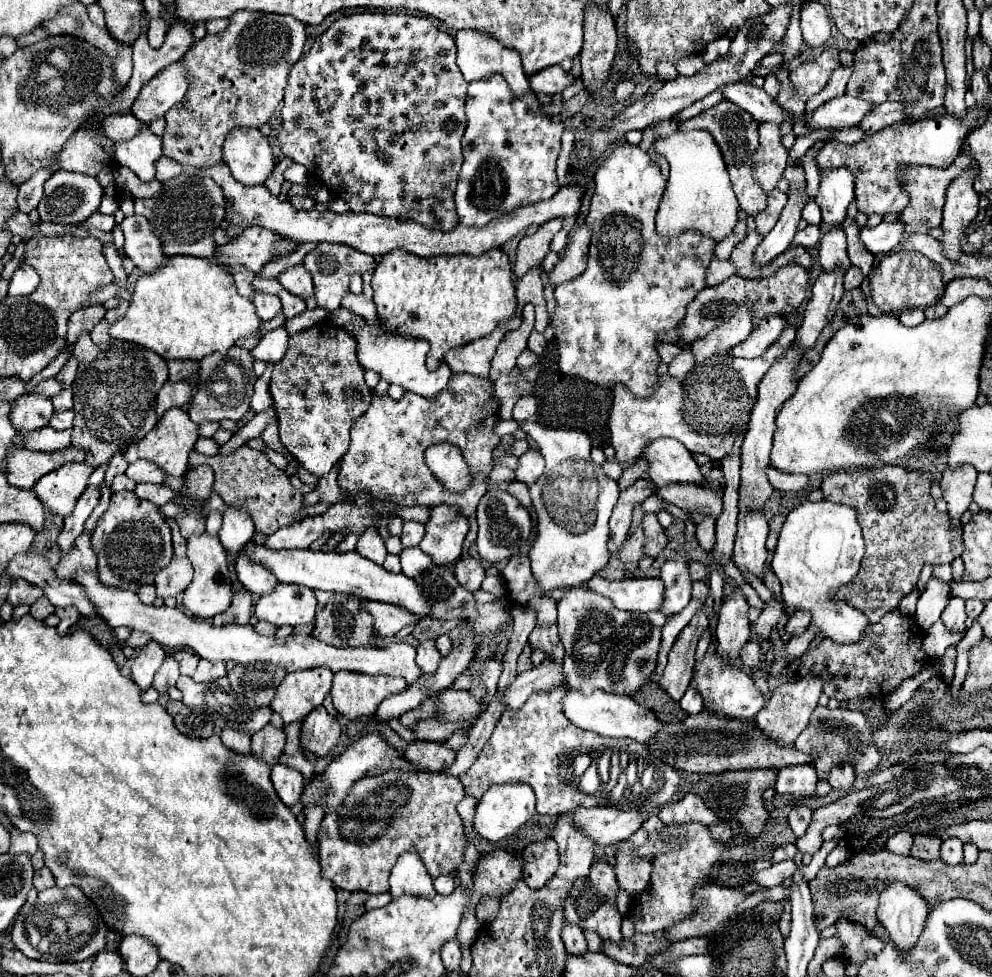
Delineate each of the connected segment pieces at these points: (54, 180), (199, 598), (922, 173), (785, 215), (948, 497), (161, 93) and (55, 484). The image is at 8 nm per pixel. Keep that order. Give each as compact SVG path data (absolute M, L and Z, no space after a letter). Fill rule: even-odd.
M58 170L54 172L46 184L44 184L44 196L38 202L38 214L40 222L56 222L56 224L80 224L84 222L92 212L98 210L102 198L102 186L96 178L88 174Z
M200 534L188 538L188 560L194 566L194 580L184 590L184 608L204 620L224 612L232 602L232 584L230 584L226 550L222 548L218 536Z
M960 154L956 158L956 162L948 168L928 168L928 166L918 166L918 168L912 168L908 166L906 174L904 174L904 188L906 192L910 194L910 204L904 208L904 212L900 214L900 222L908 224L908 234L914 234L914 232L922 232L930 226L936 228L942 224L942 206L944 206L944 198L946 198L946 188L948 188L948 182L952 178L956 178L956 174L962 174L964 170L968 170L972 166L972 160L966 156L966 154Z
M798 190L788 192L788 204L782 210L780 220L770 230L770 234L764 236L762 244L754 252L758 268L768 264L772 258L776 258L778 254L782 254L788 248L788 244L792 242L792 238L796 234L796 224L802 218L802 208L806 202L808 202L808 196L802 196Z
M962 464L962 466L948 466L942 474L940 486L944 490L944 500L948 502L948 514L954 522L960 522L960 516L968 510L972 502L972 490L976 482L976 468Z
M172 62L142 86L138 98L132 104L132 114L146 124L162 118L174 104L178 104L186 96L188 84L190 80L184 62Z
M64 464L58 470L44 474L32 486L32 492L38 500L54 514L68 516L72 506L76 506L82 490L88 484L88 476L94 472L88 464Z

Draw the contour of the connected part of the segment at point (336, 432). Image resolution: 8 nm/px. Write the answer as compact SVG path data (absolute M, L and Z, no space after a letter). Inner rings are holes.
M320 322L304 332L290 336L284 358L274 364L270 394L278 412L282 444L302 464L302 468L318 478L326 476L332 466L346 454L350 444L350 426L368 410L372 400L372 390L366 386L364 370L356 360L354 336L350 336L342 326L336 326L332 322Z

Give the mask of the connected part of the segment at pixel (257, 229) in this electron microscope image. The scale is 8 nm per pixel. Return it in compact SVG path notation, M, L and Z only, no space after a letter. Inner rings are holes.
M250 226L242 230L236 238L232 238L228 244L216 246L216 260L222 264L228 272L234 272L236 268L244 266L252 270L254 274L262 270L266 262L274 258L274 250L270 248L276 242L276 234L260 226Z

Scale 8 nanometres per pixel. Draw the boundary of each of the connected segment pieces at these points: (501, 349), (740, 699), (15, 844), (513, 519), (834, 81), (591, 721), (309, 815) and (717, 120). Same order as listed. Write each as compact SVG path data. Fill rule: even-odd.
M526 304L522 310L522 324L520 328L506 334L504 342L498 346L492 366L490 366L490 380L494 382L502 372L510 372L512 366L516 366L516 358L526 350L526 342L530 332L534 330L534 306Z
M706 654L704 662L700 662L700 666L696 666L692 680L696 684L696 690L702 694L704 702L712 702L712 706L716 706L718 714L730 714L734 718L752 718L766 704L764 696L758 690L758 686L754 684L754 680L746 672L738 670L736 666L728 666L728 664L720 662L720 658L716 654Z
M18 828L10 830L12 836L12 846L10 846L10 854L20 854L20 852L30 852L34 854L38 850L38 840L34 834L30 832L20 832Z
M492 488L480 498L476 508L476 518L478 518L478 540L476 540L478 554L482 560L490 564L506 562L512 554L520 552L522 544L530 540L532 518L528 510L514 496L510 496L500 488Z
M838 66L836 70L832 70L826 86L820 90L820 94L814 94L808 98L808 104L806 104L806 110L816 110L816 106L824 104L828 98L836 98L840 94L846 92L846 82L852 74L852 66Z
M568 688L568 694L564 696L564 714L572 724L576 724L582 730L592 730L612 738L632 738L640 744L646 744L652 736L656 736L664 724L650 708L636 704L632 698L608 694L602 690L594 690L592 694L586 696L578 694L578 690Z
M310 806L304 810L306 812L306 822L304 822L304 830L306 830L306 838L308 842L312 842L314 846L318 846L316 842L316 830L324 818L324 812L322 812L322 806Z
M722 100L720 104L700 112L698 116L694 116L690 120L680 122L678 126L680 126L680 130L708 130L714 136L714 140L718 142L718 146L722 150L724 160L728 162L730 180L732 180L734 192L738 196L740 208L748 216L756 216L758 212L762 212L766 206L766 194L752 176L752 154L756 152L756 144L758 144L758 122L746 110L740 110L740 106L732 104L730 100Z

